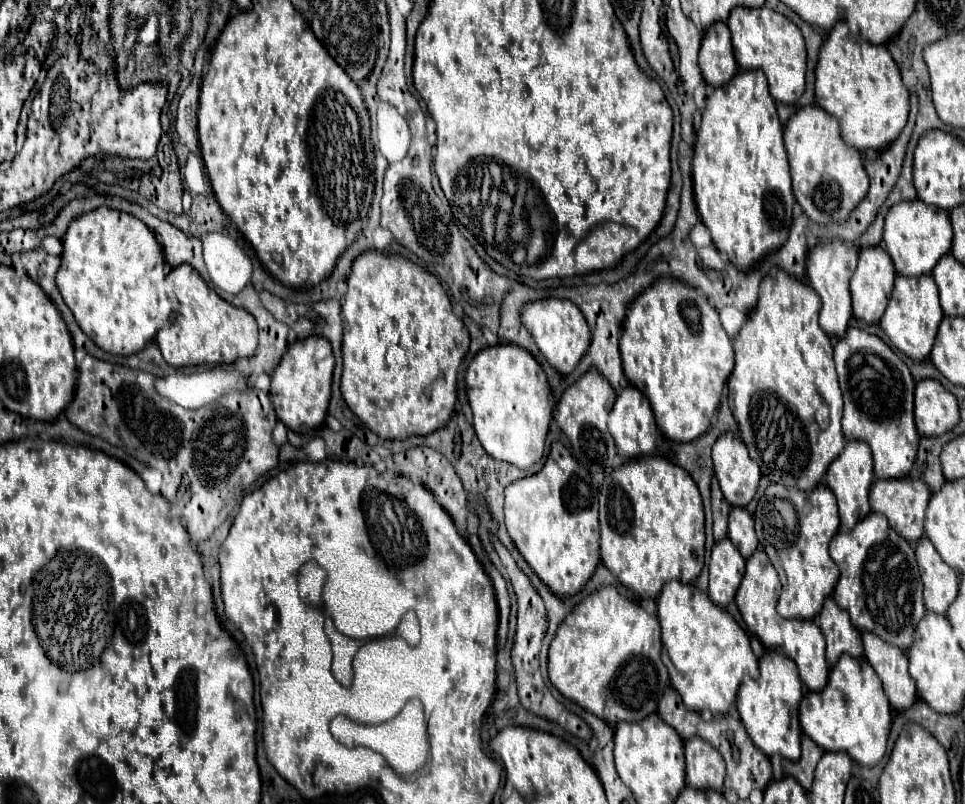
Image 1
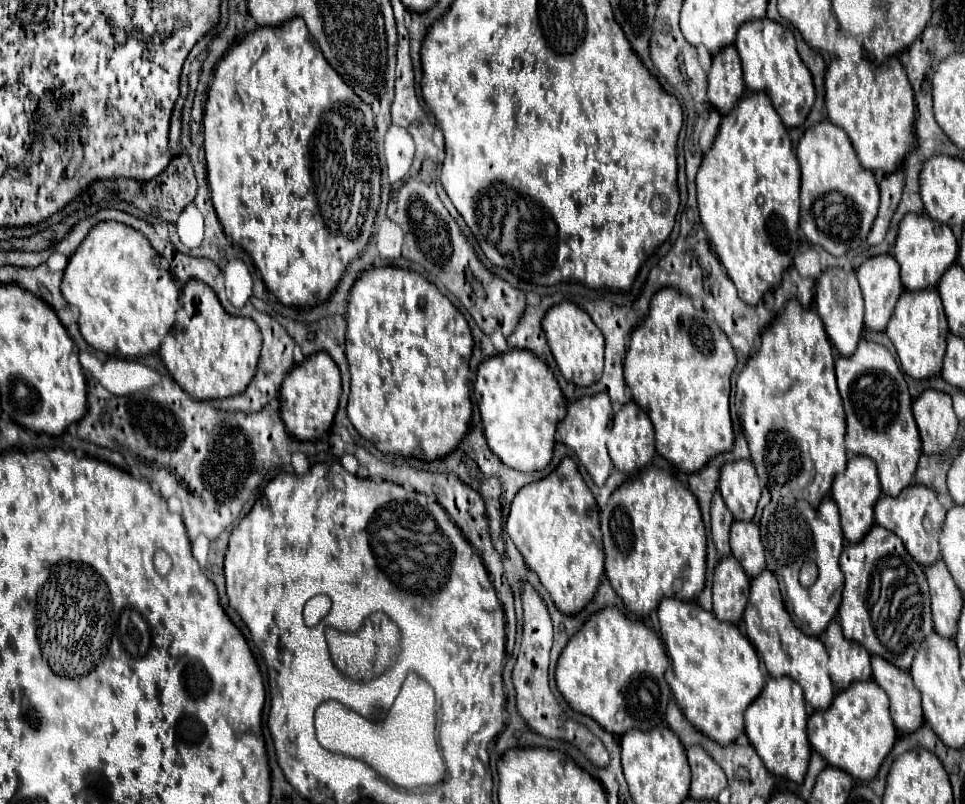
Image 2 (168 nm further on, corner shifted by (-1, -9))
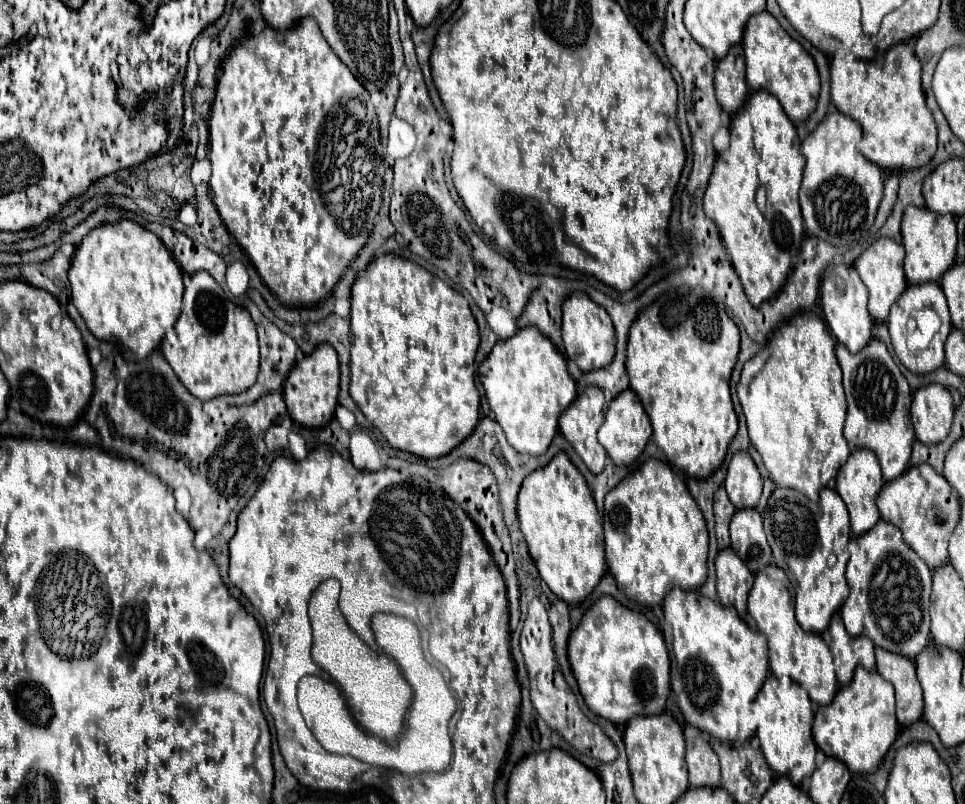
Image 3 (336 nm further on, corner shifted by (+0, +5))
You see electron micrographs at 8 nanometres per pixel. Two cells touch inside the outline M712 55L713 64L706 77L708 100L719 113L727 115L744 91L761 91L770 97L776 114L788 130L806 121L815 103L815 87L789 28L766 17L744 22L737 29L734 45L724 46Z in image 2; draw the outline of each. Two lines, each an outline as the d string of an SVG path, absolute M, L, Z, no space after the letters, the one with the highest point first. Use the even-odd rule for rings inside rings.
M766 17L747 21L737 29L734 45L741 60L746 89L766 93L788 130L806 121L815 103L815 87L791 30Z
M735 45L724 46L712 54L708 71L708 100L722 115L727 115L746 91L741 60Z

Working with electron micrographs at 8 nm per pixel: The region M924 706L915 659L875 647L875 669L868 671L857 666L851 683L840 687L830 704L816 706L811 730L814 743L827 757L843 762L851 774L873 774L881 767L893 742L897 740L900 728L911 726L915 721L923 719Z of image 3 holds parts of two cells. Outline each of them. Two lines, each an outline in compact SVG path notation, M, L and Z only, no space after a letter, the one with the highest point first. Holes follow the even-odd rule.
M875 647L875 669L883 680L894 686L899 727L911 726L915 721L923 719L925 704L915 659Z
M860 666L851 683L840 687L830 704L816 706L811 730L814 743L827 757L843 762L851 774L865 776L881 767L899 731L894 686L883 680L876 669L868 671Z

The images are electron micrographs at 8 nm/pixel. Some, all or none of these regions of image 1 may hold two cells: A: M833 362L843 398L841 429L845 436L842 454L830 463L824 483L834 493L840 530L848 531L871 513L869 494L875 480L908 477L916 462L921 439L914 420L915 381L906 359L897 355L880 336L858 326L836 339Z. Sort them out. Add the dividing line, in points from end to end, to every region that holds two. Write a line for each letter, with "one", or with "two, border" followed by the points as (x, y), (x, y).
A: two, border (846, 441), (857, 439), (866, 443), (871, 453), (872, 470), (876, 478)

